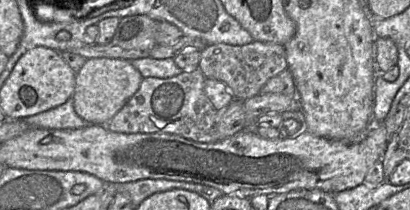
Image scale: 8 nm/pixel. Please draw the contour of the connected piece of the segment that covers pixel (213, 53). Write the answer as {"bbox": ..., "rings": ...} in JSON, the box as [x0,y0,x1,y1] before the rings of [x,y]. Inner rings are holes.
{"bbox":[198,41,288,100],"rings":[[[252,41],[242,46],[224,43],[207,45],[200,52],[198,68],[207,79],[224,83],[234,99],[245,100],[260,93],[263,85],[288,68],[284,45]]]}

